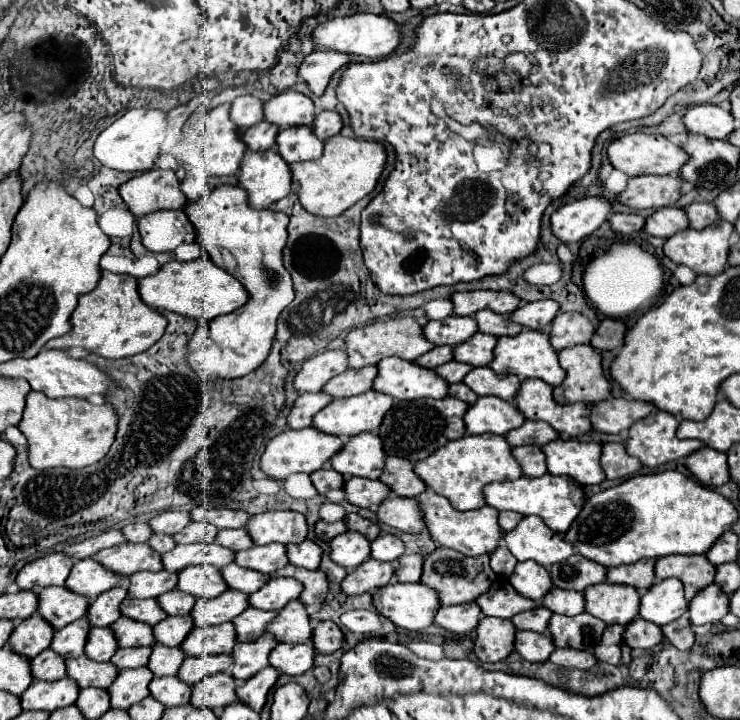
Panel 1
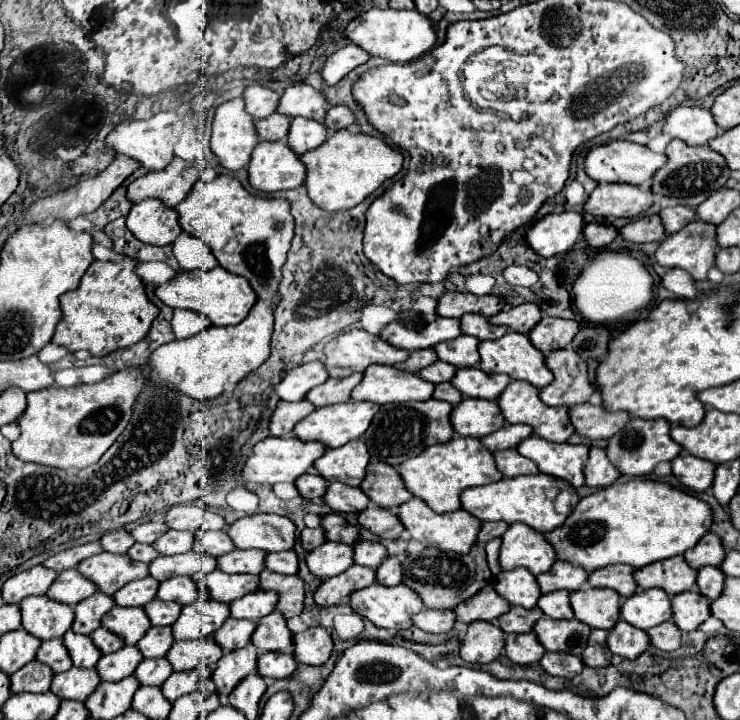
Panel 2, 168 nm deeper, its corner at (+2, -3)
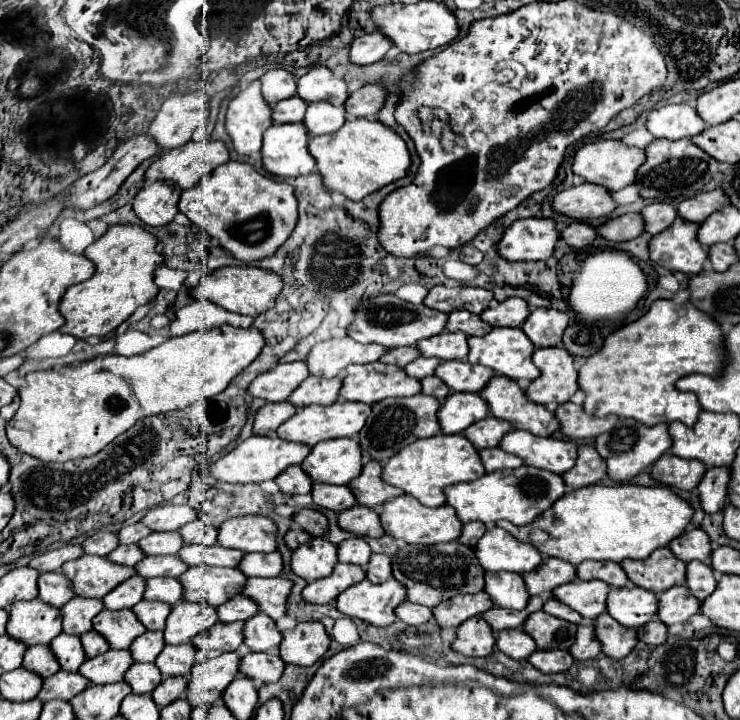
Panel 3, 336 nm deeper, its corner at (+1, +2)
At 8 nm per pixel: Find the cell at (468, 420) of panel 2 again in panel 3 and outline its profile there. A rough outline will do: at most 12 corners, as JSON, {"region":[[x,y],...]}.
{"region":[[450,392],[438,408],[442,434],[488,416],[478,394]]}

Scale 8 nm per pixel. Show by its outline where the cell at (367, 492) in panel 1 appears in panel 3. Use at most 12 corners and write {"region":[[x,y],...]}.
{"region":[[314,482],[312,504],[342,512],[356,498],[346,486]]}

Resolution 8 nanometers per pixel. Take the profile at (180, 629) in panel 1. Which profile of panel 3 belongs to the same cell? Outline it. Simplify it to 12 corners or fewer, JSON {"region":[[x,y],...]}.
{"region":[[144,632],[132,642],[134,662],[154,662],[162,632]]}

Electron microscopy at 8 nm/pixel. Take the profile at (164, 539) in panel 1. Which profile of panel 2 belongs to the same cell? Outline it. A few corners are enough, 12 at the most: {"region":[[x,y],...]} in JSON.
{"region":[[135,543],[127,555],[151,563],[159,553],[149,543]]}

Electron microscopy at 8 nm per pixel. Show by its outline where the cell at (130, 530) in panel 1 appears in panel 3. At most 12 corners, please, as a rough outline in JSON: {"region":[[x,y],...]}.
{"region":[[96,532],[82,544],[84,554],[106,556],[118,546],[112,532]]}

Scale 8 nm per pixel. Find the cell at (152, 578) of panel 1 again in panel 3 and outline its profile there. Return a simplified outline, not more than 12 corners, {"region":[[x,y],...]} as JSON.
{"region":[[134,574],[108,592],[108,610],[132,608],[142,600],[144,578]]}

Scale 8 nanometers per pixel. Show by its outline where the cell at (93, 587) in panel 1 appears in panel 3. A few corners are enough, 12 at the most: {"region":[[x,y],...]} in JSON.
{"region":[[62,572],[40,574],[38,598],[60,608],[74,592]]}

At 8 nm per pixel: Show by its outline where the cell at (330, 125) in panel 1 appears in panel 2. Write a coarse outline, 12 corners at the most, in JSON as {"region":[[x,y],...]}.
{"region":[[331,107],[323,119],[329,133],[353,125],[353,113]]}

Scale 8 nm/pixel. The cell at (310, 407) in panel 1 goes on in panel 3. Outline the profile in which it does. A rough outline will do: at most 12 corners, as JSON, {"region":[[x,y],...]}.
{"region":[[288,402],[264,404],[252,432],[268,436],[296,412]]}

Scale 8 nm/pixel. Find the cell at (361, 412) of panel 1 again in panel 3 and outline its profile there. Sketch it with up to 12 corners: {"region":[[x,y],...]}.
{"region":[[306,406],[276,436],[312,448],[358,434],[370,406]]}

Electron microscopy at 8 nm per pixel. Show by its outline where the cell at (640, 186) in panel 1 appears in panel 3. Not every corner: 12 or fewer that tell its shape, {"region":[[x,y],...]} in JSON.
{"region":[[594,184],[558,192],[552,210],[572,220],[594,220],[616,208]]}

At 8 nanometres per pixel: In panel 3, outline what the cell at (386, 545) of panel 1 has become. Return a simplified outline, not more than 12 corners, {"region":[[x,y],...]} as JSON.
{"region":[[364,538],[338,546],[338,562],[366,566],[372,550]]}

